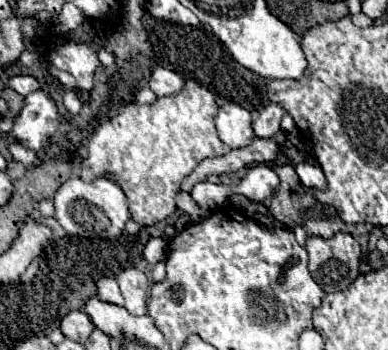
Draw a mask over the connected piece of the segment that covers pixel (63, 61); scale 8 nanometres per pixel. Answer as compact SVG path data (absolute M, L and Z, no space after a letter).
M57 39L57 49L45 49L47 59L63 71L69 71L77 79L77 89L91 91L95 69L101 67L97 53L87 47L87 43L69 43Z

